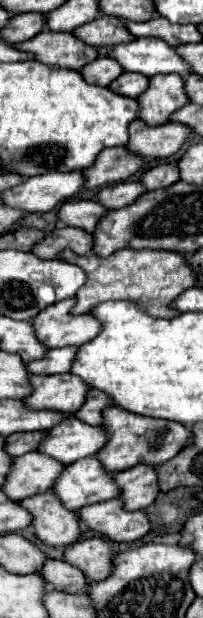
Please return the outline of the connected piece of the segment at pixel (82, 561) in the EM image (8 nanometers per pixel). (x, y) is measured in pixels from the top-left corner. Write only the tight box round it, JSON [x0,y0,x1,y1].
[62,538,112,580]

